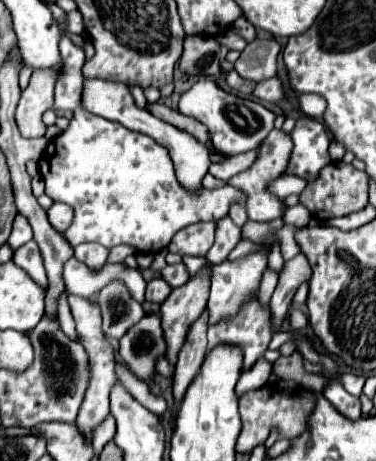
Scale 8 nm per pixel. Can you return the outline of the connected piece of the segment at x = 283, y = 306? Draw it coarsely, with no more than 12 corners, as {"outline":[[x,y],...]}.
{"outline":[[303,253],[285,261],[271,297],[275,331],[297,287],[311,279]]}

